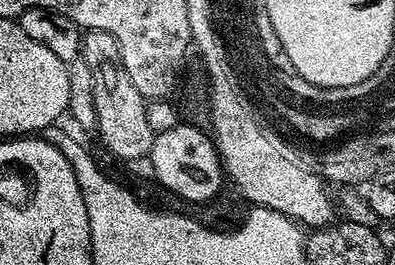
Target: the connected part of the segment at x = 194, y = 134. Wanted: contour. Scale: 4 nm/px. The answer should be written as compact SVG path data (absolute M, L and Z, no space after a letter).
M179 123L171 131L163 131L153 138L153 146L147 158L153 164L153 173L161 185L166 185L177 197L200 203L209 201L222 192L223 170L217 156L216 144L204 129L196 129L188 123Z

